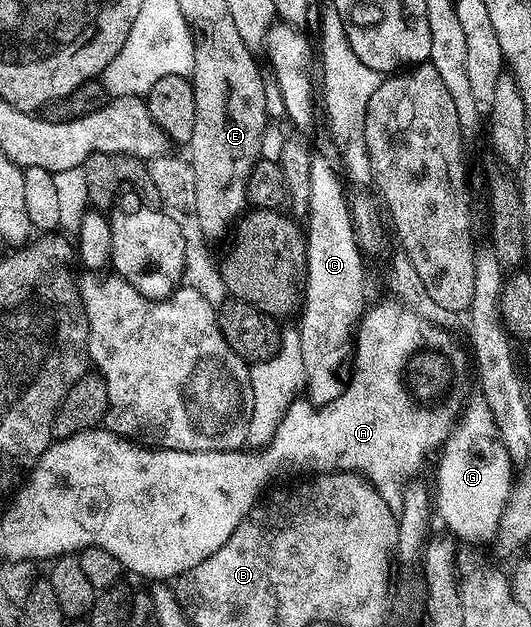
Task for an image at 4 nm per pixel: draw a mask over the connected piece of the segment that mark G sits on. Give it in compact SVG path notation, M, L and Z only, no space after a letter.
M473 393L464 407L464 412L459 412L458 422L448 432L447 439L442 444L444 452L440 455L440 465L436 473L436 487L434 483L434 507L444 518L444 523L449 532L455 535L461 544L485 543L491 544L496 531L498 521L507 503L508 494L511 491L514 478L514 464L508 457L508 451L499 440L500 434L494 421L494 413L490 411L490 405L486 403L483 395Z

